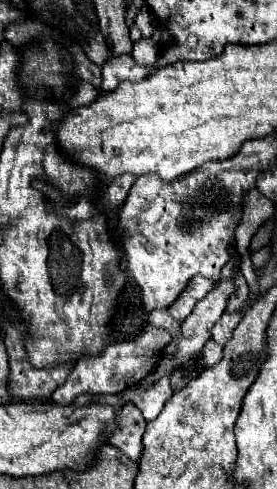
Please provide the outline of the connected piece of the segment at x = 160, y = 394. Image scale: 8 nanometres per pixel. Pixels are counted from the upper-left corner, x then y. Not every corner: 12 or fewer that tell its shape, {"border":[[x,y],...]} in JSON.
{"border":[[170,375],[150,388],[98,396],[94,402],[124,406],[132,402],[150,422],[174,394]]}

